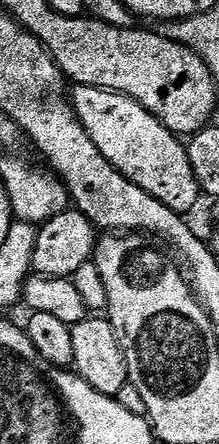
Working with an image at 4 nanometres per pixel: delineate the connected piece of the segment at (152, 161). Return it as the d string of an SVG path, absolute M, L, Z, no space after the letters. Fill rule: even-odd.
M77 85L72 88L73 111L79 117L87 137L95 141L99 153L115 165L139 189L151 193L155 201L163 201L182 217L203 199L199 181L195 181L195 169L191 169L188 146L173 132L166 129L139 101L118 91L108 91L102 87Z

